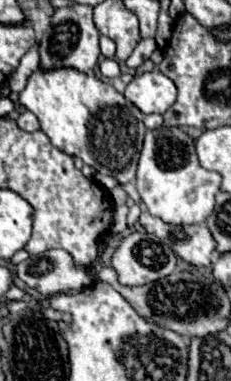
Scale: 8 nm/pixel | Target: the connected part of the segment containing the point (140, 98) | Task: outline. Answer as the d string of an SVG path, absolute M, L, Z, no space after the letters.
M157 69L135 75L125 89L125 97L143 113L165 113L175 103L175 93L173 81Z

